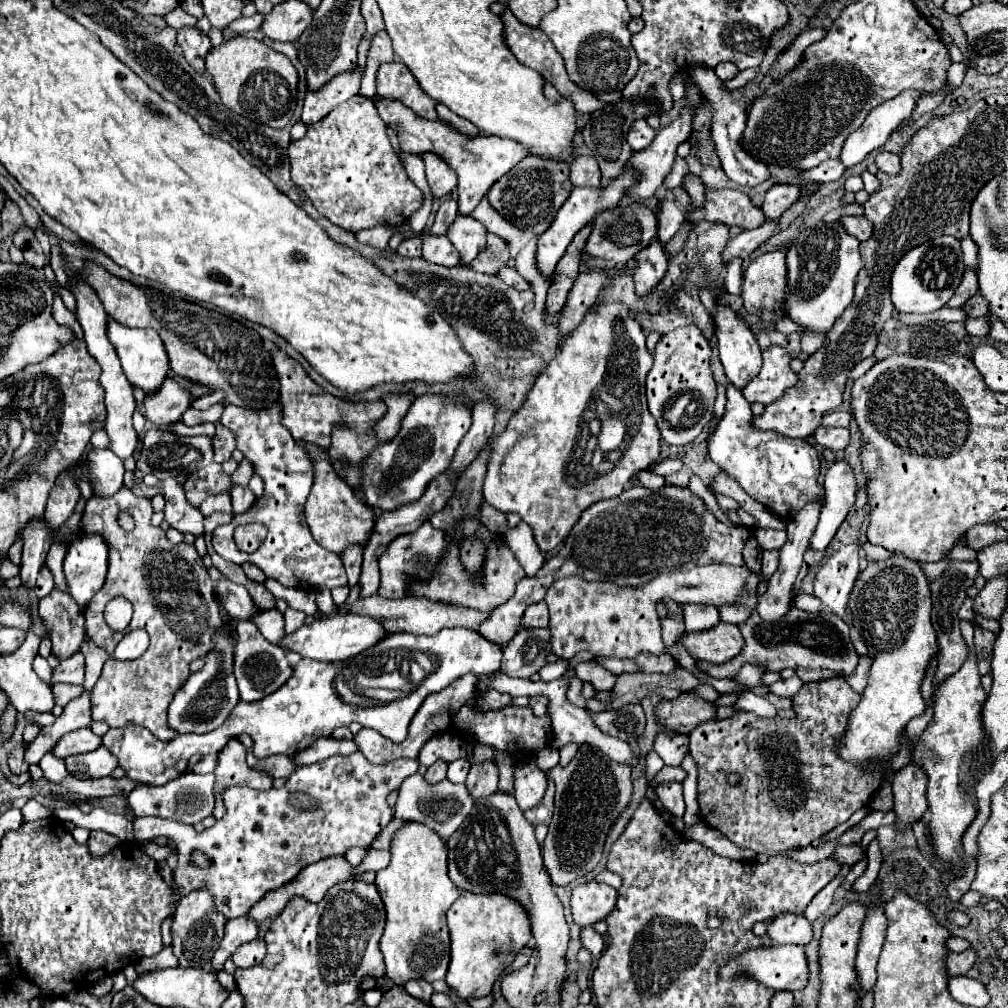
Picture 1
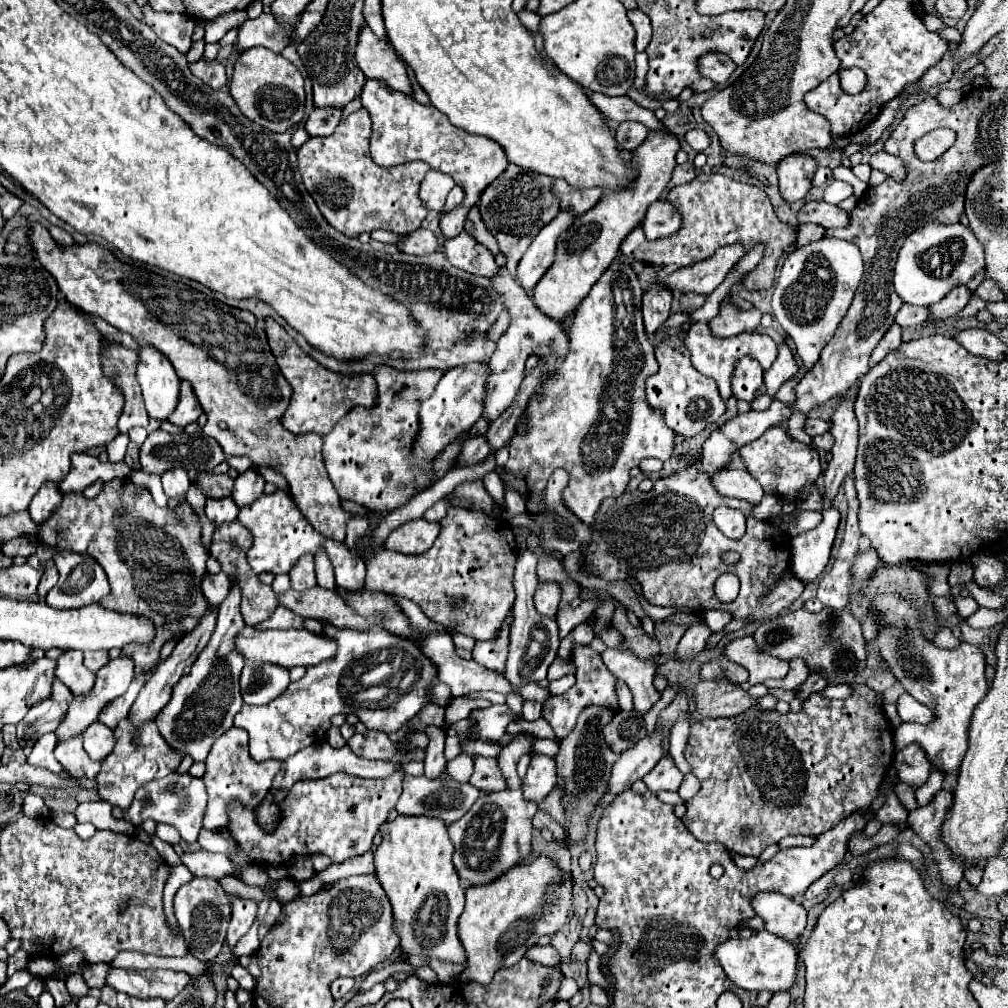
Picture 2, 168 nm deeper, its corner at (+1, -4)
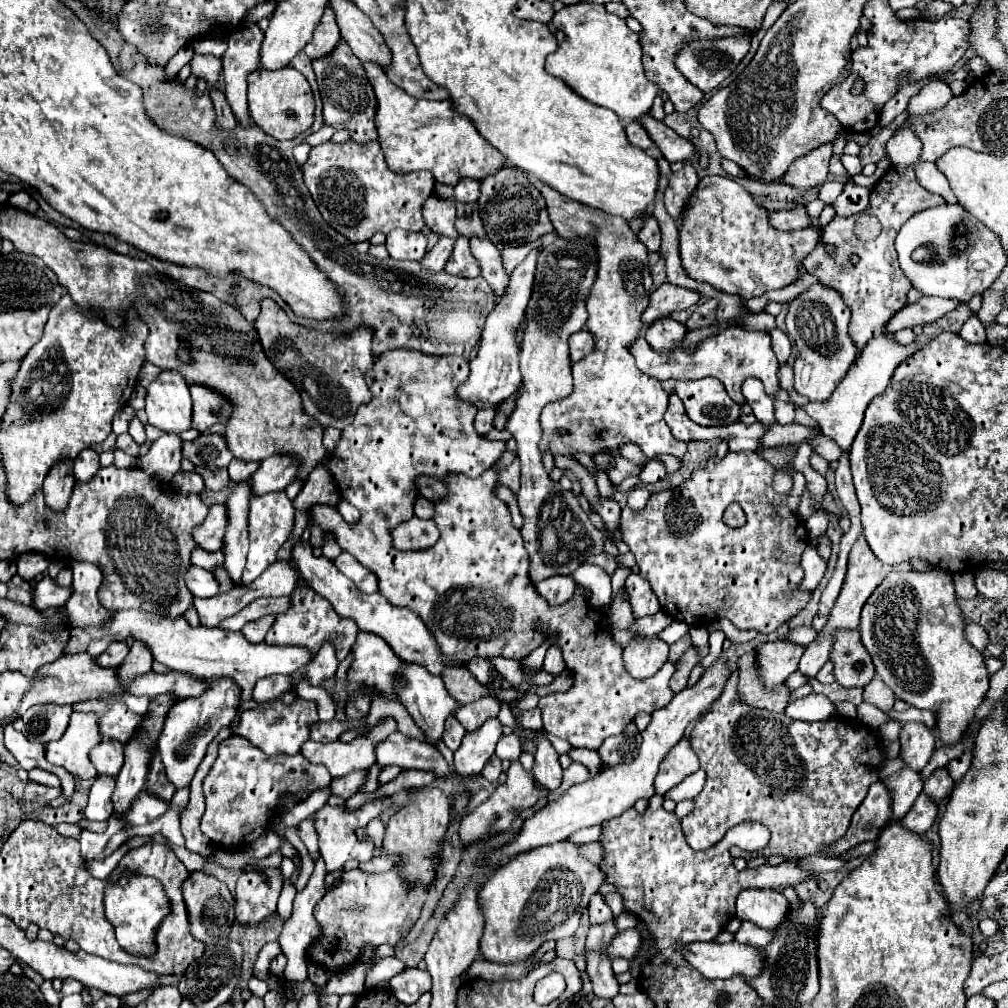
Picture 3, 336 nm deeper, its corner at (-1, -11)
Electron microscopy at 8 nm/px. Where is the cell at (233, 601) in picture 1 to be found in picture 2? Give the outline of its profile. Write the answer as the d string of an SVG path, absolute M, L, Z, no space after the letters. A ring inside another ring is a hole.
M205 573L201 581L201 591L211 605L221 605L229 593L229 587L231 587L231 581L225 573L215 573L215 575Z

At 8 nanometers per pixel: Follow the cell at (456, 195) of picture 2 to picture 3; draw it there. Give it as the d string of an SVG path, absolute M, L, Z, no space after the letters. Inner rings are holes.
M463 178L455 186L455 200L457 202L477 202L477 198L479 198L479 182L477 180Z

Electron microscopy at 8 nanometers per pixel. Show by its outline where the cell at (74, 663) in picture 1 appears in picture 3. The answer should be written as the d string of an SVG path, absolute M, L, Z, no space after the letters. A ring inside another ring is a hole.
M121 642L109 644L107 650L97 656L97 664L101 664L101 668L117 668L125 660L127 652L129 652L127 644L121 644Z

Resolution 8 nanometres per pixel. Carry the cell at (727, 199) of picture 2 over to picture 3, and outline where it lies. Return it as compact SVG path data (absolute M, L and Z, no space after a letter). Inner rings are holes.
M705 176L699 180L697 184L697 192L693 192L693 196L689 196L689 204L685 204L685 212L681 212L683 218L681 218L681 226L679 226L679 256L681 256L681 264L683 264L683 270L689 278L697 280L697 282L707 282L711 284L715 290L719 292L725 292L725 294L737 294L745 300L749 298L755 298L755 296L761 296L769 290L779 290L779 288L785 288L789 286L795 278L797 278L797 264L817 246L819 242L819 232L815 228L803 228L803 230L793 230L793 232L783 232L783 230L777 230L769 224L769 210L759 206L753 198L753 194L749 190L745 190L741 184L737 184L735 180L731 178L723 178L723 176Z

